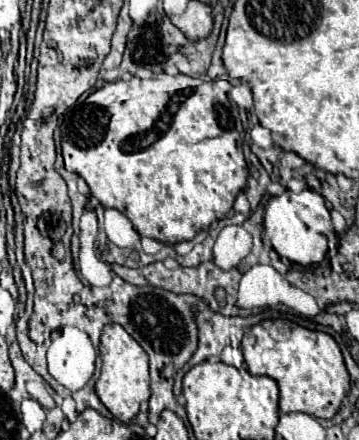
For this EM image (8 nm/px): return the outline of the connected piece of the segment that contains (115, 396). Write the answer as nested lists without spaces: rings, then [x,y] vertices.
[[[106,324],[102,328],[102,338],[100,338],[98,350],[100,350],[100,358],[102,358],[102,372],[96,382],[96,394],[116,420],[130,422],[140,412],[140,404],[148,402],[148,398],[152,394],[150,372],[148,372],[148,354],[120,324]]]

